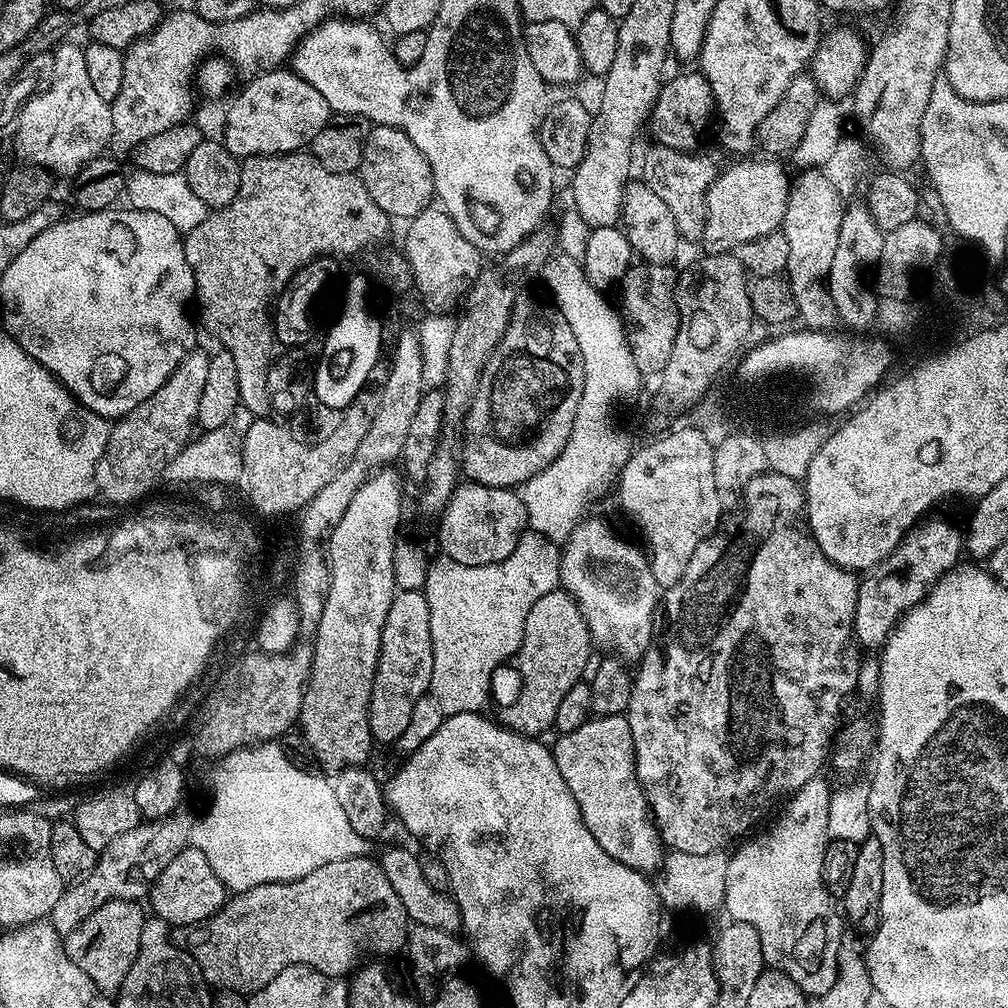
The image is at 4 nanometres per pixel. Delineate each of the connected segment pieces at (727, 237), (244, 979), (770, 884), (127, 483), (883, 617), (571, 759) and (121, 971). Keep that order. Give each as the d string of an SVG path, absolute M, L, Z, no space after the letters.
M740 158L737 164L732 164L728 169L721 171L717 175L716 181L710 186L708 191L708 213L706 214L706 222L704 223L704 239L702 241L702 247L705 253L731 253L733 250L737 249L740 244L749 243L752 240L762 239L763 236L770 235L772 232L777 231L783 225L784 215L786 214L786 206L788 205L788 196L790 193L790 176L784 173L784 168L780 164L775 164L775 159L764 158L768 160L748 160L752 158Z
M371 855L342 858L342 862L326 862L326 866L318 866L318 870L310 870L310 874L306 874L297 880L287 880L285 884L282 882L274 882L273 884L254 886L245 892L237 892L231 898L225 899L223 908L219 912L215 912L209 920L203 920L200 924L187 929L188 944L186 943L186 951L194 958L194 962L202 970L203 979L212 988L213 986L216 988L224 988L220 990L227 990L237 997L239 997L238 995L244 996L243 998L250 998L258 990L262 990L262 986L274 982L274 978L278 978L278 974L282 974L282 970L286 970L286 966L290 966L291 964L305 964L327 976L344 978L357 967L356 959L367 948L372 952L396 952L399 948L401 951L405 947L408 938L408 929L410 927L408 914L403 908L398 894L394 892L390 881L386 878L386 874L383 873L379 863L375 859L372 859L373 857Z
M824 778L806 782L806 786L787 797L783 805L784 813L773 822L772 828L765 832L757 831L735 849L736 853L733 851L729 855L726 870L723 911L729 912L732 920L752 924L754 930L758 930L765 965L769 969L777 968L782 975L788 976L784 978L797 984L807 997L822 996L834 986L840 945L846 940L844 924L840 921L841 909L822 878L822 854L830 839L828 811L832 793L833 789L828 788Z
M200 351L189 352L186 359L172 371L172 377L157 392L150 394L146 402L134 406L134 410L130 410L112 424L108 449L96 464L96 486L99 495L107 503L124 506L124 504L132 504L135 500L142 499L155 486L156 479L164 476L168 463L184 449L185 444L189 443L193 435L191 434L192 424L194 428L197 423L198 402L202 398L202 389L206 386L206 378L210 374L209 353Z
M927 519L919 523L915 528L909 529L900 541L898 547L891 552L887 559L876 565L874 573L867 579L864 578L859 586L858 602L855 604L855 630L853 637L855 641L863 647L876 649L881 647L888 639L892 629L896 627L897 621L914 607L914 605L924 600L924 597L931 591L933 585L944 576L944 573L951 571L961 559L964 548L963 535L948 522L944 520Z
M597 715L578 726L578 730L570 730L570 734L565 736L557 735L555 739L552 756L556 759L558 774L562 774L562 782L566 782L570 794L574 794L574 802L578 802L586 830L594 834L594 842L598 842L598 846L602 846L610 858L630 866L635 872L655 873L663 865L666 845L656 828L640 780L636 777L636 750L627 715Z
M135 900L106 902L98 906L98 910L94 910L94 914L90 914L90 918L86 918L86 922L79 924L69 936L63 937L70 962L74 962L74 966L78 966L78 970L82 970L82 974L86 974L86 978L90 978L94 986L98 986L98 990L109 998L119 993L122 982L126 982L126 974L130 974L130 966L134 966L146 919L146 913L140 906Z

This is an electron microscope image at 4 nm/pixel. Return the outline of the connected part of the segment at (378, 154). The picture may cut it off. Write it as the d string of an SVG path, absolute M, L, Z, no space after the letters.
M378 124L367 129L358 175L370 198L374 198L377 206L390 218L414 217L433 203L432 171L428 159L414 142L410 142L407 134L394 126Z

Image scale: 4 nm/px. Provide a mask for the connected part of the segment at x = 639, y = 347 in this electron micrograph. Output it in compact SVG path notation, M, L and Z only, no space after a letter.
M633 263L624 279L618 285L620 296L624 299L622 319L624 331L628 334L628 345L634 354L641 375L658 376L666 371L672 355L675 336L680 324L680 310L674 291L673 269L666 264Z

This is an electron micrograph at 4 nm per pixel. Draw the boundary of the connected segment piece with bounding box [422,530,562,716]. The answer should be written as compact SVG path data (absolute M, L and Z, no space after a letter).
M525 530L514 550L502 562L466 566L462 562L454 562L449 556L441 555L440 560L433 559L429 563L422 591L430 606L430 638L434 650L430 695L436 699L438 706L442 706L445 716L480 712L487 706L488 691L492 688L492 675L495 674L496 667L507 660L509 663L520 651L530 606L534 606L538 598L543 598L560 587L561 551L561 545L557 541Z

